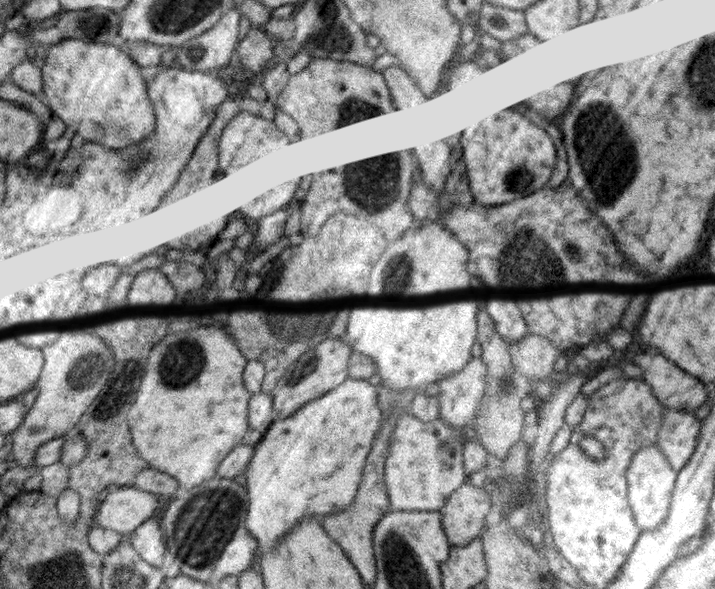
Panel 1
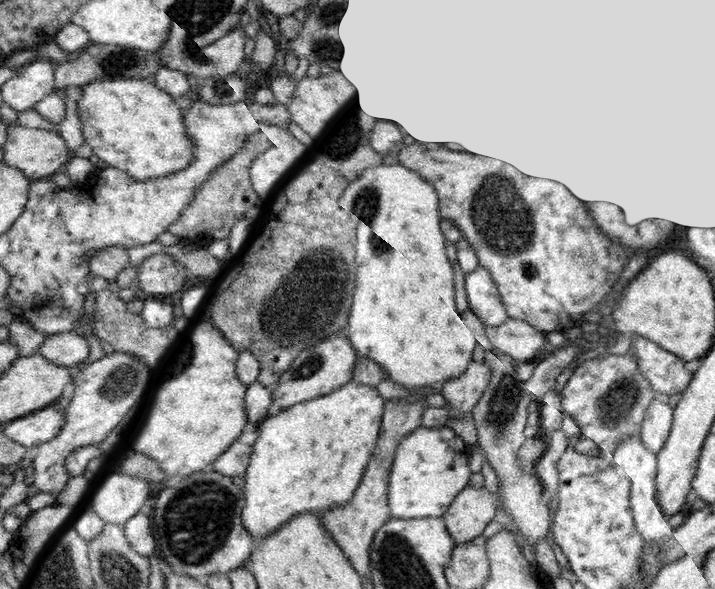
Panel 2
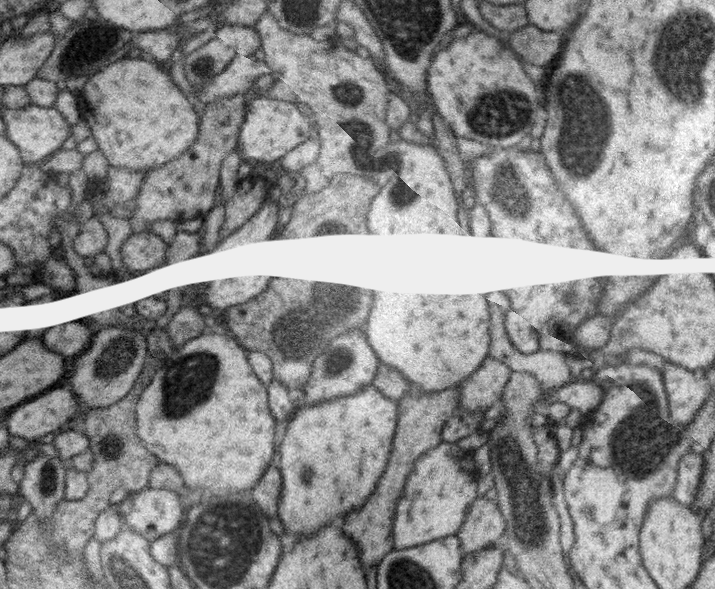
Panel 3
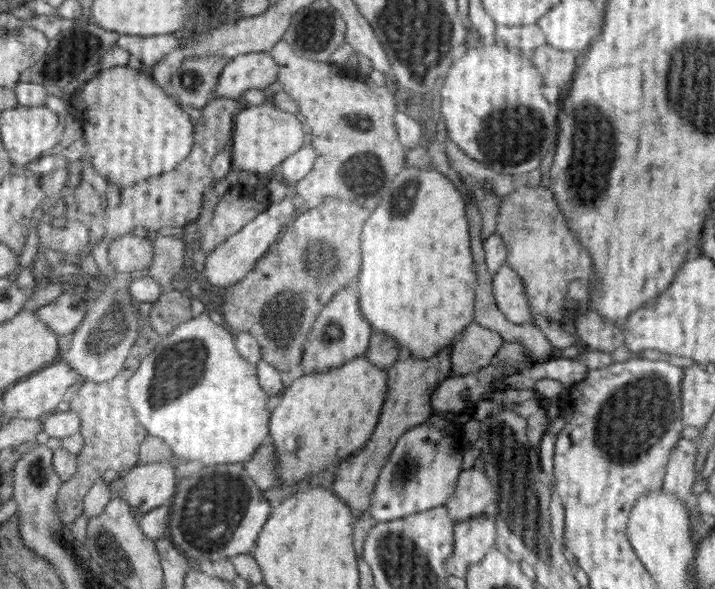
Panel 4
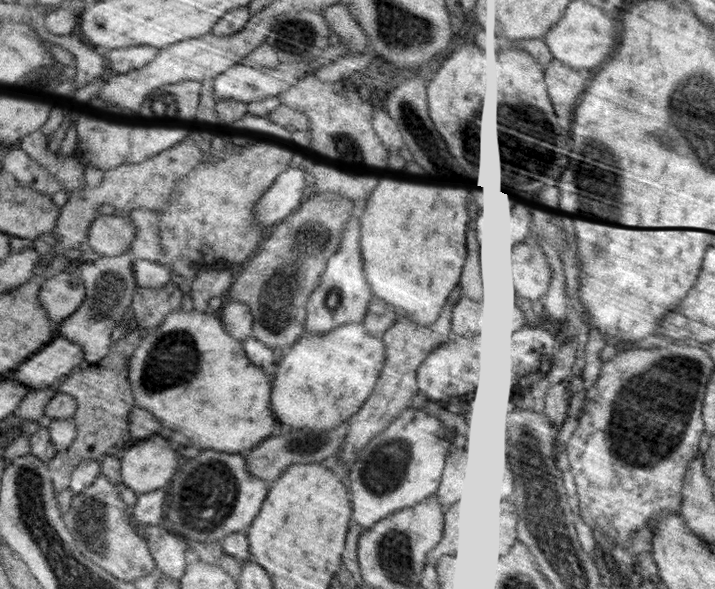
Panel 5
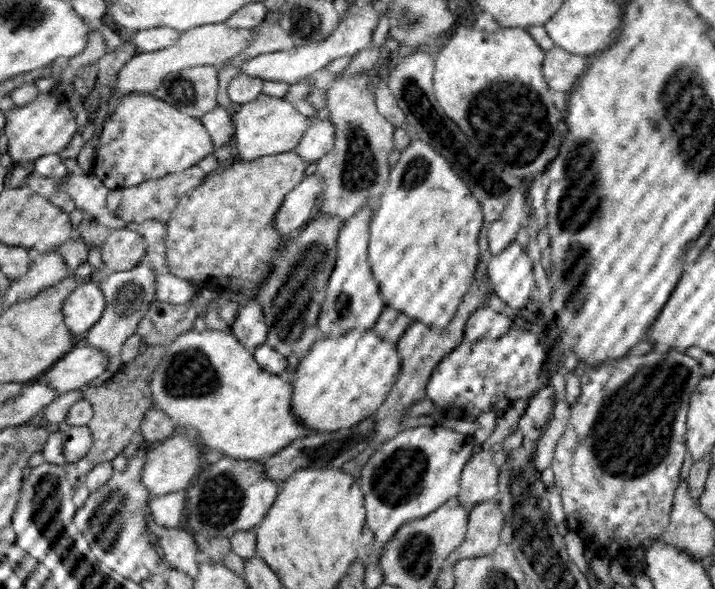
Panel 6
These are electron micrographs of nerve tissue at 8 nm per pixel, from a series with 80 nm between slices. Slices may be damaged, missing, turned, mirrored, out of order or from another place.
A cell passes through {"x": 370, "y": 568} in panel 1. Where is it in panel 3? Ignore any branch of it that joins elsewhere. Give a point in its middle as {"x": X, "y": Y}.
{"x": 420, "y": 423}

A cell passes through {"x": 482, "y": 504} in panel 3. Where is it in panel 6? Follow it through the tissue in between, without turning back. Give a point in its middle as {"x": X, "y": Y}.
{"x": 480, "y": 480}

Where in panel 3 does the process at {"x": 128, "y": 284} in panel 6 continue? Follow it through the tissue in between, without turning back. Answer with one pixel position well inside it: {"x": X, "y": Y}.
{"x": 102, "y": 375}

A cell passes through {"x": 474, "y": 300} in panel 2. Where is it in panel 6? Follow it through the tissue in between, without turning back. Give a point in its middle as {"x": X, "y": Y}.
{"x": 512, "y": 278}

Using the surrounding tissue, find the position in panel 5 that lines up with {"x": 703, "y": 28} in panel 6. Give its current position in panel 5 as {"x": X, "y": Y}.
{"x": 707, "y": 45}

